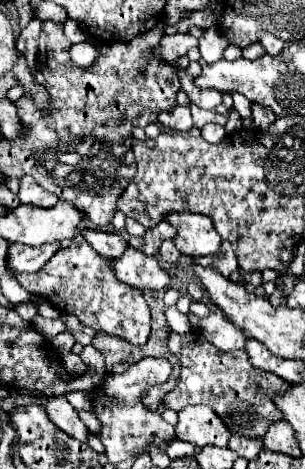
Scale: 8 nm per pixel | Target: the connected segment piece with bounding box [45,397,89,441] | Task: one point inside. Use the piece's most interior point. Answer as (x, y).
(60, 412)

